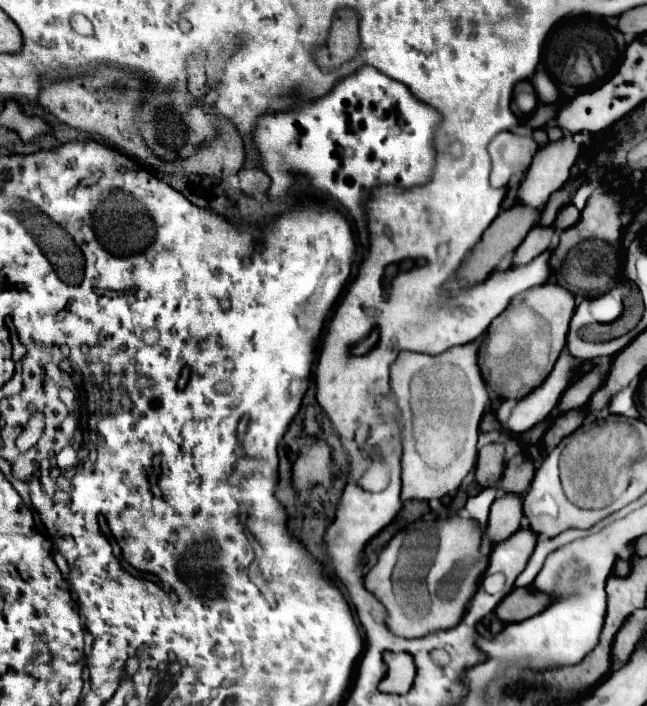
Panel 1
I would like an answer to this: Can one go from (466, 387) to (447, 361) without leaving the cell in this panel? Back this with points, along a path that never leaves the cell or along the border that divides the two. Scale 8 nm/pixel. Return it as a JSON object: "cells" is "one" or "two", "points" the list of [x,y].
{"cells":"one","points":[[450,377]]}

